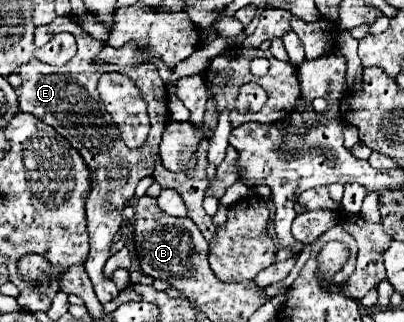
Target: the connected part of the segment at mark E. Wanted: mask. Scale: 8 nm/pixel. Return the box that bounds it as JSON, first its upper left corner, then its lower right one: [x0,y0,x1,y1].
[17,16,169,304]

